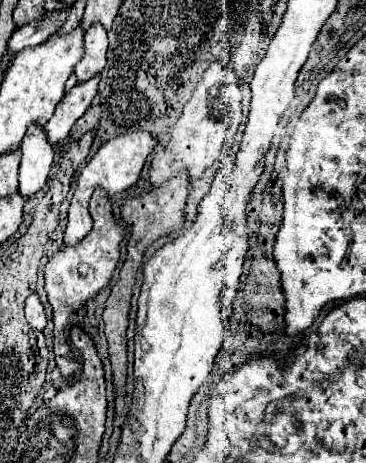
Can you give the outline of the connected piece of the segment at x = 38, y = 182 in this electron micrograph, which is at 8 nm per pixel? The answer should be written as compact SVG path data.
M29 127L21 141L21 167L19 167L19 193L23 197L37 193L45 187L51 163L53 163L53 147L47 141L43 127Z

